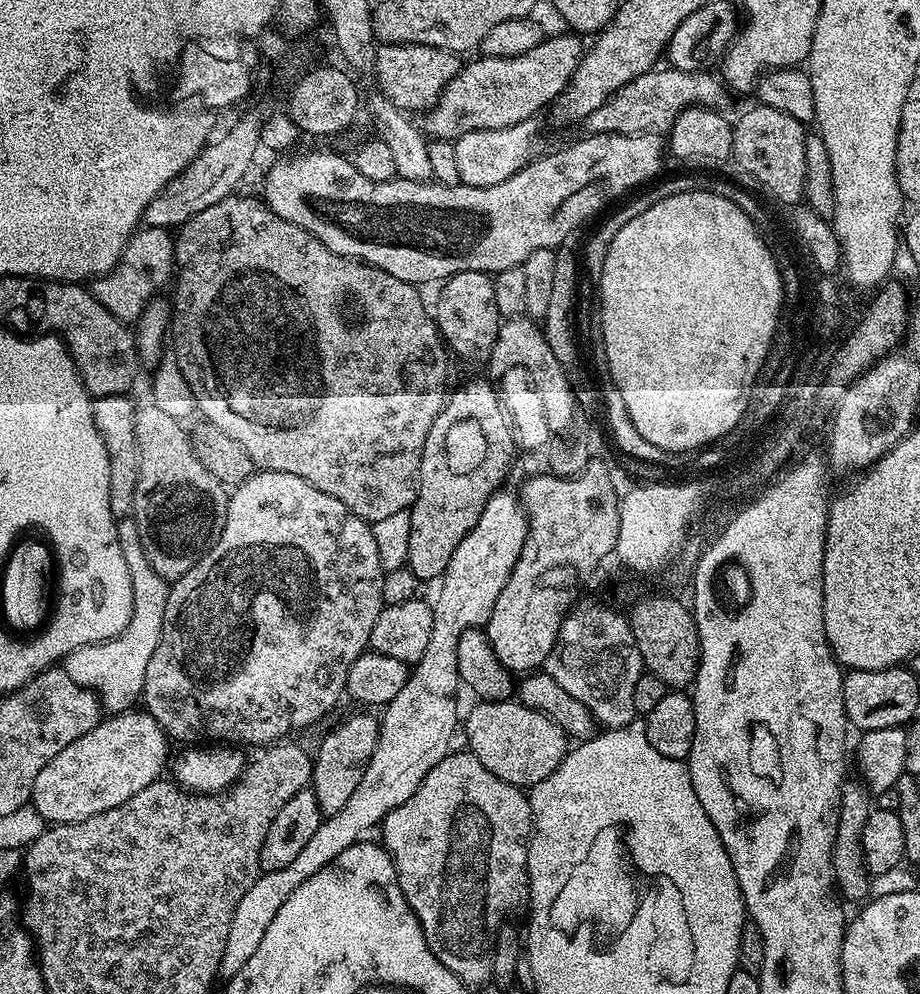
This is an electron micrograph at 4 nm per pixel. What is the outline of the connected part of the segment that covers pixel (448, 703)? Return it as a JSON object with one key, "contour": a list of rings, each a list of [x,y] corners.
{"contour":[[[507,490],[495,492],[486,502],[474,530],[470,530],[466,534],[466,538],[462,538],[462,542],[458,542],[458,550],[454,550],[454,554],[446,566],[442,577],[444,585],[441,586],[440,593],[437,594],[436,600],[434,599],[432,604],[434,626],[430,630],[430,643],[426,646],[426,654],[409,671],[406,686],[402,686],[402,690],[398,690],[398,694],[394,694],[394,698],[389,704],[383,705],[384,716],[379,717],[378,746],[366,766],[358,790],[354,790],[354,794],[350,794],[350,802],[346,802],[346,806],[342,806],[342,810],[338,810],[338,814],[321,819],[318,830],[314,830],[310,842],[306,842],[305,848],[298,854],[298,858],[294,858],[294,862],[290,862],[290,866],[286,866],[282,870],[263,873],[254,882],[254,886],[250,886],[250,890],[246,890],[246,894],[242,894],[242,902],[238,902],[238,910],[234,910],[234,918],[230,922],[230,934],[226,938],[226,950],[222,950],[222,962],[219,971],[221,977],[227,978],[238,974],[238,970],[242,970],[242,966],[246,966],[246,962],[250,962],[254,950],[258,950],[258,945],[262,943],[262,937],[265,936],[266,929],[270,927],[270,922],[274,922],[274,914],[278,914],[278,910],[282,910],[282,904],[286,902],[286,898],[290,898],[290,894],[294,894],[294,890],[298,890],[298,886],[302,886],[302,882],[306,882],[306,878],[318,874],[318,870],[322,870],[327,864],[334,862],[334,858],[338,858],[338,854],[342,854],[342,850],[346,850],[361,838],[367,837],[364,835],[375,824],[377,827],[383,822],[395,808],[402,806],[402,802],[406,802],[406,798],[410,798],[410,794],[414,794],[414,790],[418,790],[422,778],[426,778],[426,774],[430,774],[430,770],[434,770],[434,766],[438,766],[438,762],[442,762],[442,758],[449,755],[450,749],[453,747],[453,745],[451,746],[452,735],[455,732],[457,735],[458,732],[456,686],[458,687],[461,683],[459,672],[456,669],[458,638],[461,637],[464,630],[483,629],[487,625],[490,614],[494,610],[494,602],[498,602],[498,594],[502,590],[502,586],[506,586],[506,582],[522,554],[522,546],[527,537],[528,515],[524,512],[523,504],[513,493],[511,496]]]}

